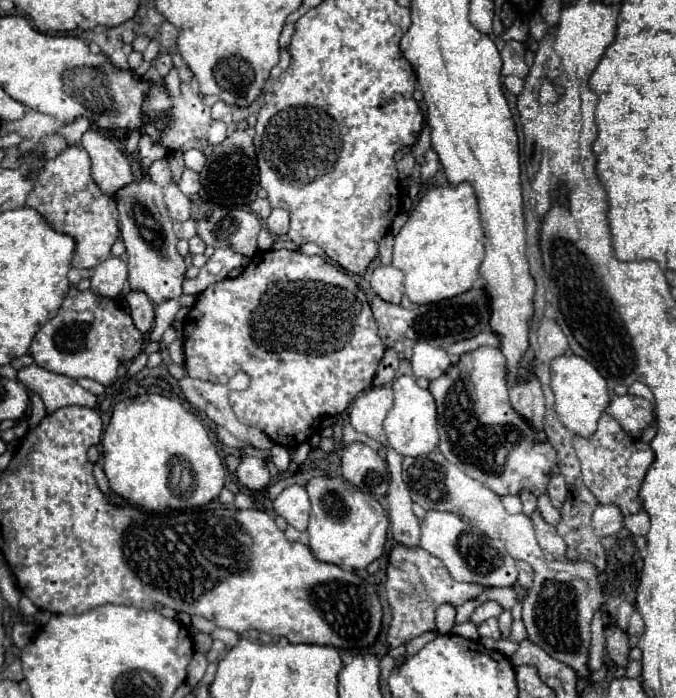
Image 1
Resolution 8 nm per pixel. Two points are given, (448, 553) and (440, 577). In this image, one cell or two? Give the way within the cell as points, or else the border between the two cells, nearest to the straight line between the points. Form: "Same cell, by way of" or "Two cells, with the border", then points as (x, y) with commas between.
Two cells, with the border (420, 545), (425, 551), (442, 560), (454, 580), (483, 584), (487, 587)

